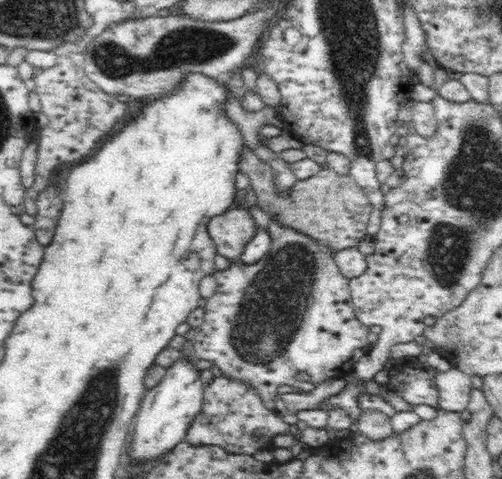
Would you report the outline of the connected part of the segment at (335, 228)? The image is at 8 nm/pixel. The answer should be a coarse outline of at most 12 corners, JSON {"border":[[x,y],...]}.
{"border":[[244,146],[240,173],[269,218],[332,252],[361,248],[371,202],[324,166],[278,195]]}

